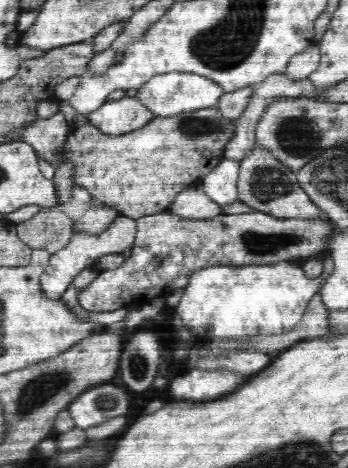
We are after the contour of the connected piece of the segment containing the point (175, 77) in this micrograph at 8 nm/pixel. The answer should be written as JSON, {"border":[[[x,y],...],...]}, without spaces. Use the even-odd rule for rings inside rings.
{"border":[[[169,72],[159,74],[145,85],[140,86],[135,97],[149,109],[153,110],[153,116],[168,117],[169,115],[184,113],[185,111],[199,110],[216,107],[218,98],[225,93],[217,83],[193,73]]]}

